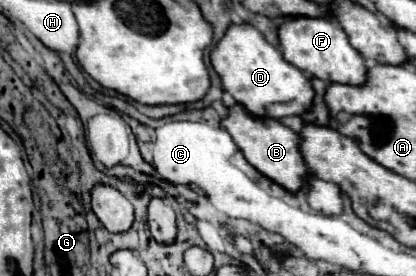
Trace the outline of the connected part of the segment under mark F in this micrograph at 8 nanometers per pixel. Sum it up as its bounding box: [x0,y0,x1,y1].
[280,18,368,86]

